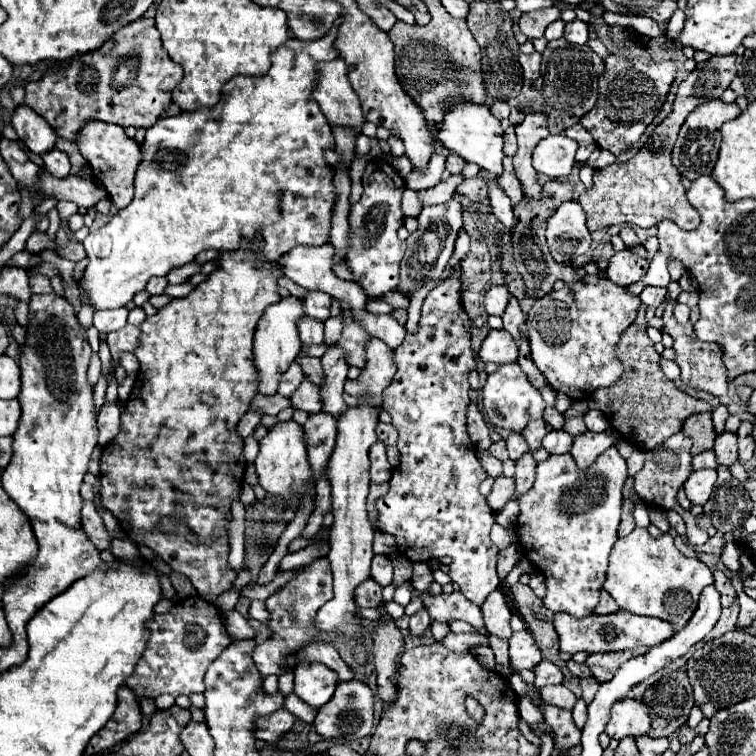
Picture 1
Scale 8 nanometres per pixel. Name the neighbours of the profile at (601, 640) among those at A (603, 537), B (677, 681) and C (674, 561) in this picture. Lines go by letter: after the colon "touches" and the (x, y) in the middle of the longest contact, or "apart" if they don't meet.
A: touches (572, 615)
B: apart
C: touches (649, 616)

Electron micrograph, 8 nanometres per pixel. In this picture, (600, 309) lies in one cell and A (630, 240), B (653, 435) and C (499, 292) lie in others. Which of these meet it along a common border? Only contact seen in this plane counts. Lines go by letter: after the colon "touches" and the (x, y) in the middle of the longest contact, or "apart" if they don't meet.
A: apart
B: touches (616, 357)
C: apart

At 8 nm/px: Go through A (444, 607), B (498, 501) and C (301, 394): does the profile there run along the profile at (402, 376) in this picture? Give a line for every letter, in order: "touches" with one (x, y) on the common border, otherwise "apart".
A: touches (468, 599)
B: touches (489, 505)
C: apart

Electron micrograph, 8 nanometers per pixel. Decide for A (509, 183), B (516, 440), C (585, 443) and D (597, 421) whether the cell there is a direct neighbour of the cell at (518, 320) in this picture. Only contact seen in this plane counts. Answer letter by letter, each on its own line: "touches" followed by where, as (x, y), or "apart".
A: apart
B: apart
C: apart
D: apart

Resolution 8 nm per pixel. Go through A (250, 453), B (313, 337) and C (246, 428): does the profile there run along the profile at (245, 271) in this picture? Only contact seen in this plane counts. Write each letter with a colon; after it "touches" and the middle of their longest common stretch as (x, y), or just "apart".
A: touches (242, 453)
B: apart
C: touches (237, 424)

